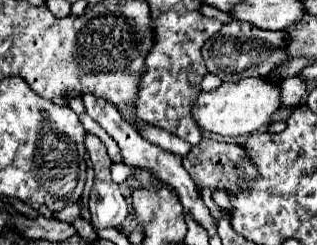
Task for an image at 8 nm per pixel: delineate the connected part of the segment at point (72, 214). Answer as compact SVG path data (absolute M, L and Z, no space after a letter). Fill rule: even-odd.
M72 203L70 207L64 207L62 211L58 211L58 213L54 213L54 217L56 219L62 219L62 221L76 221L78 217L80 217L80 203Z

